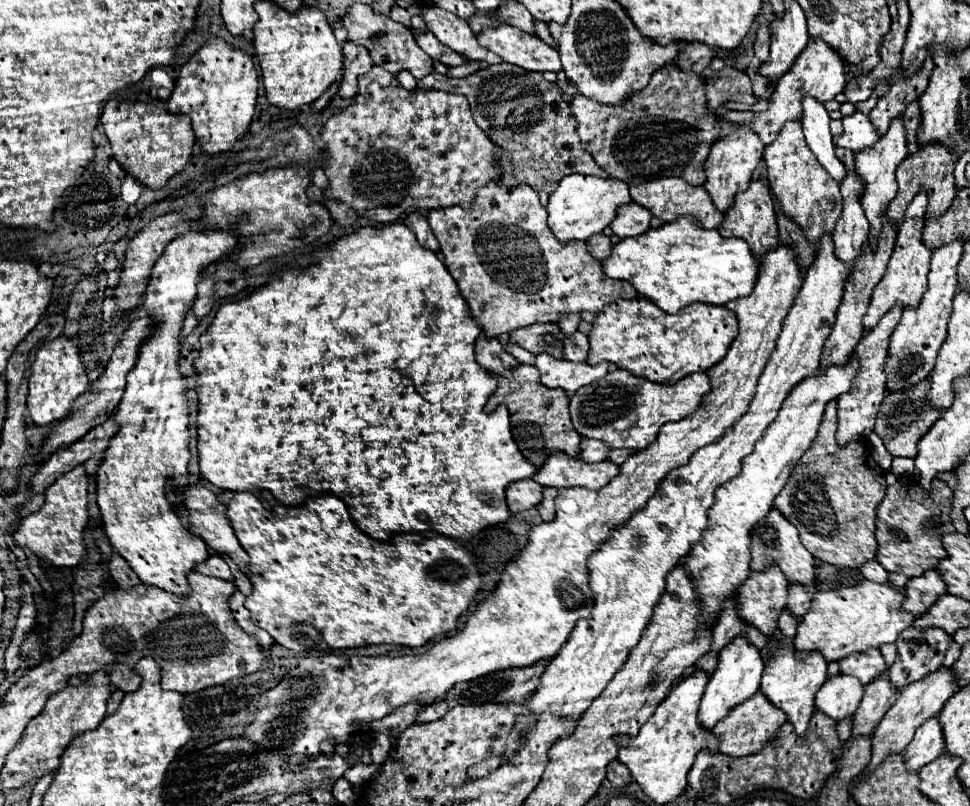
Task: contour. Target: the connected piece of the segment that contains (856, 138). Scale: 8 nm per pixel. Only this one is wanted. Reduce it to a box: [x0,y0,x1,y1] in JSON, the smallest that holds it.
[834,110,880,152]

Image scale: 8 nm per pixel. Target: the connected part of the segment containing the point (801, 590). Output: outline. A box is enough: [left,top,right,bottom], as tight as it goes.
[788,584,812,620]

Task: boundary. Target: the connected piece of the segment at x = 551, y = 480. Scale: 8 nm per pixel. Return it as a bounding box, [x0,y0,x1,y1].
[532,452,620,490]

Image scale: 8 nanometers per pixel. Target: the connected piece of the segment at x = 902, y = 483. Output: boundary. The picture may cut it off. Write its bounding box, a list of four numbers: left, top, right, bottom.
[876,478,954,576]

